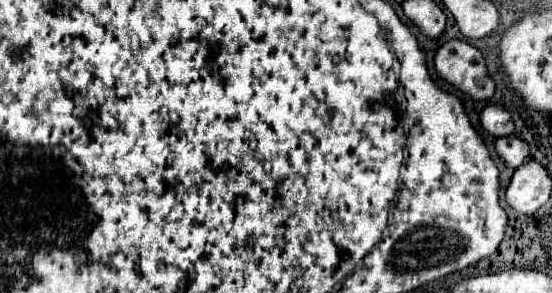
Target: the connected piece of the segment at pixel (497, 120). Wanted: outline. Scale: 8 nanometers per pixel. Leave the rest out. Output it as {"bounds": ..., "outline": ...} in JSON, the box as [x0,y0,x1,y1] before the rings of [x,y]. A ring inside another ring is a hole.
{"bounds":[480,104,514,138],"outline":[[[488,104],[488,106],[484,106],[484,110],[480,112],[480,124],[494,138],[510,136],[514,132],[512,116],[502,104]]]}

